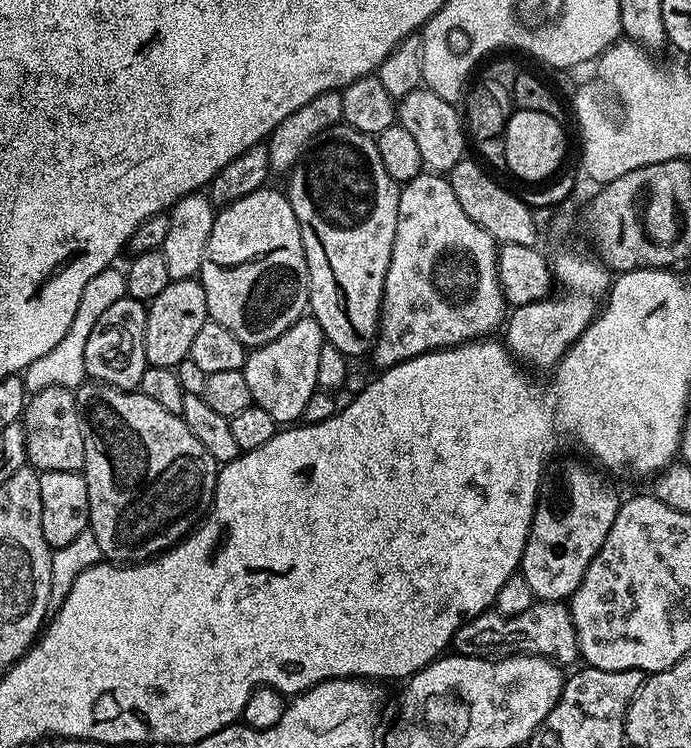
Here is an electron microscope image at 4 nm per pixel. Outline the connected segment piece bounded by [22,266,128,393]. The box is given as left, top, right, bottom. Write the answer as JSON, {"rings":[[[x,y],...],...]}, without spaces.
{"rings":[[[113,266],[102,270],[102,274],[94,274],[94,278],[90,278],[90,282],[86,282],[86,290],[82,290],[82,302],[78,302],[78,311],[74,314],[74,322],[70,322],[70,330],[66,330],[66,338],[62,338],[62,342],[58,342],[58,346],[54,346],[54,350],[50,350],[48,354],[34,362],[30,362],[30,366],[24,369],[22,379],[25,389],[29,393],[38,392],[49,384],[57,384],[60,388],[75,390],[85,383],[88,376],[86,342],[90,342],[90,334],[94,330],[98,318],[102,318],[102,314],[106,314],[106,310],[110,310],[110,306],[114,306],[114,302],[125,299],[128,291],[126,275],[121,269],[120,272],[118,269],[119,267]]]}

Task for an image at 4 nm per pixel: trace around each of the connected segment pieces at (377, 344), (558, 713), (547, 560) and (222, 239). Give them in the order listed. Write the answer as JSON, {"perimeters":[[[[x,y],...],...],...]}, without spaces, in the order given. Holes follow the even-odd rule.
{"perimeters":[[[[425,170],[420,175],[400,188],[400,201],[398,202],[398,226],[394,234],[394,250],[390,254],[390,266],[386,270],[386,282],[384,283],[384,302],[380,306],[380,323],[376,333],[376,339],[370,349],[370,356],[376,359],[377,369],[385,370],[395,364],[401,364],[421,356],[427,352],[437,352],[440,348],[454,348],[457,344],[470,344],[473,340],[488,338],[493,335],[496,327],[503,325],[506,320],[506,301],[504,288],[500,285],[500,261],[498,259],[498,241],[492,237],[487,229],[474,222],[462,210],[452,189],[451,179],[437,174],[431,170]]],[[[584,666],[581,669],[581,672],[576,672],[573,676],[571,673],[567,677],[554,710],[546,714],[540,725],[544,728],[619,728],[623,732],[628,707],[635,698],[637,690],[644,685],[645,673],[638,670],[598,670],[591,666]]],[[[608,483],[604,488],[600,486],[590,488],[590,490],[584,488],[584,492],[580,492],[580,498],[578,498],[578,488],[574,488],[572,508],[564,516],[562,514],[550,516],[546,510],[537,510],[537,508],[534,510],[530,534],[520,559],[519,571],[526,578],[531,591],[534,591],[535,588],[540,590],[540,586],[548,586],[550,592],[538,593],[535,596],[537,601],[567,601],[572,591],[582,582],[590,562],[598,554],[602,542],[606,542],[606,534],[610,534],[610,526],[622,503],[612,502],[606,496],[612,487],[613,485]],[[602,502],[608,502],[608,504],[602,504]],[[570,534],[574,534],[572,542],[566,540],[570,538]]],[[[265,186],[254,190],[250,194],[246,194],[244,198],[238,198],[232,204],[223,205],[216,214],[216,226],[214,229],[214,239],[206,242],[206,250],[204,257],[200,263],[200,271],[198,273],[200,284],[206,290],[206,306],[208,307],[209,317],[215,318],[222,326],[226,326],[226,330],[230,330],[230,334],[234,334],[234,338],[238,338],[249,349],[260,348],[264,344],[274,342],[274,338],[278,338],[286,330],[290,330],[290,326],[294,326],[294,322],[298,322],[309,311],[308,306],[308,263],[306,262],[306,254],[302,246],[302,234],[298,226],[298,218],[294,214],[294,210],[290,206],[287,195],[283,191],[275,192],[272,186]],[[220,243],[220,264],[216,261],[216,247]]]]}

